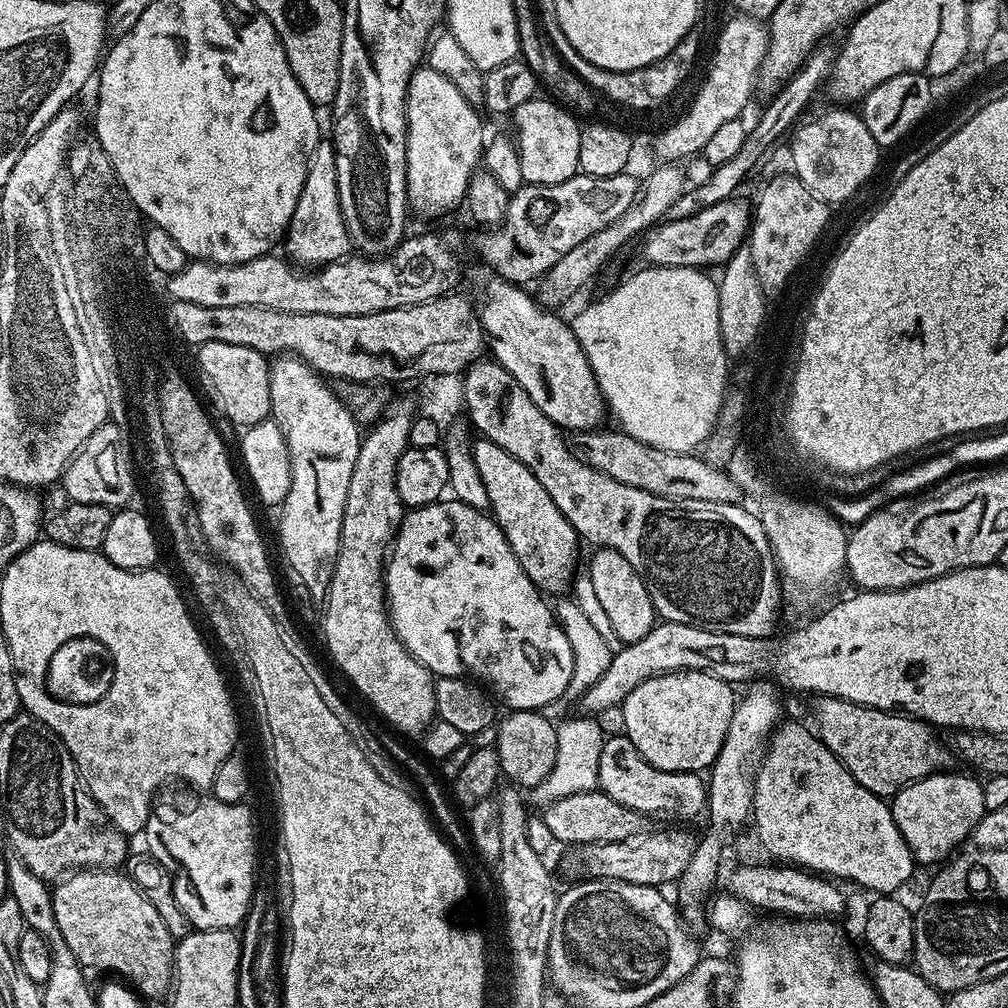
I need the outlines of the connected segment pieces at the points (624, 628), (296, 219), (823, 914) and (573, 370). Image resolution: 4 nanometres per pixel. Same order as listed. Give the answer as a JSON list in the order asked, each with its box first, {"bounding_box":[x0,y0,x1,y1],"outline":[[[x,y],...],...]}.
[{"bounding_box":[586,547,658,645],"outline":[[[597,547],[593,552],[596,553],[593,554],[592,561],[586,568],[586,575],[590,578],[590,586],[594,586],[594,595],[598,597],[598,603],[605,614],[610,617],[610,626],[614,626],[617,641],[621,645],[625,645],[638,642],[638,638],[646,638],[646,634],[650,634],[652,627],[658,623],[658,613],[638,570],[634,570],[634,566],[630,566],[630,562],[626,562],[626,558],[622,558],[622,554],[618,554],[618,550]]]},{"bounding_box":[287,139,350,266],"outline":[[[321,139],[314,146],[312,157],[308,159],[306,182],[302,186],[298,206],[294,206],[294,214],[288,223],[287,244],[287,255],[300,266],[323,266],[349,255],[350,241],[338,198],[336,150],[331,139]]]},{"bounding_box":[727,864,844,920],"outline":[[[744,864],[729,874],[727,891],[748,905],[749,909],[761,908],[764,914],[776,913],[784,918],[826,920],[840,918],[836,916],[843,914],[844,896],[840,893],[839,883],[799,866],[776,867],[780,868],[770,864]]]},{"bounding_box":[479,278,606,430],"outline":[[[492,278],[484,288],[484,305],[479,305],[480,326],[494,360],[526,390],[535,406],[561,430],[596,430],[606,417],[603,396],[594,372],[571,323],[543,307],[519,284]]]}]

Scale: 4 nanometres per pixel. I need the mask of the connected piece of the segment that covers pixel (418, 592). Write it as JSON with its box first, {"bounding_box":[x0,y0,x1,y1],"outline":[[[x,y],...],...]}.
{"bounding_box":[384,498,574,710],"outline":[[[441,498],[435,504],[411,509],[405,515],[404,521],[400,523],[400,529],[396,531],[396,538],[392,542],[390,555],[386,560],[384,591],[388,605],[388,619],[392,621],[396,637],[406,646],[406,650],[415,660],[422,662],[422,666],[426,666],[429,672],[437,677],[468,677],[481,685],[489,684],[492,687],[491,695],[496,698],[501,696],[509,704],[507,707],[512,710],[544,710],[547,709],[547,704],[552,704],[556,699],[560,700],[565,695],[571,678],[571,667],[574,666],[570,642],[567,641],[566,634],[554,615],[549,601],[544,601],[547,599],[540,589],[534,586],[534,582],[530,582],[518,558],[514,558],[514,550],[510,550],[510,542],[506,542],[496,521],[481,509],[466,506],[455,498]]]}

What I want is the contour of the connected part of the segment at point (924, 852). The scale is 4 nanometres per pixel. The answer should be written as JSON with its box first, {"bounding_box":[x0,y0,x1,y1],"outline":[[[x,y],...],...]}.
{"bounding_box":[891,771,984,865],"outline":[[[956,771],[936,772],[906,785],[891,797],[892,817],[917,865],[934,864],[951,857],[961,847],[959,844],[971,837],[974,826],[984,817],[981,781],[967,771]]]}

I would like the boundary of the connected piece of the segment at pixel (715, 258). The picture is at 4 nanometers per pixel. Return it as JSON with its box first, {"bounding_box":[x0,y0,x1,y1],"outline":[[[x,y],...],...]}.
{"bounding_box":[643,198,750,268],"outline":[[[740,198],[723,200],[714,206],[701,208],[694,216],[665,219],[643,237],[644,256],[654,268],[698,268],[706,264],[723,266],[737,247],[745,243],[750,232],[750,208]]]}

